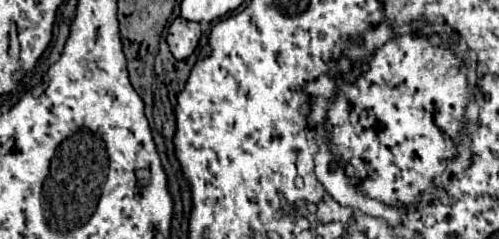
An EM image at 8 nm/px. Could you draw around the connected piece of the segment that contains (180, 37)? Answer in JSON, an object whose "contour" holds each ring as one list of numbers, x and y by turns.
{"contour":[[175,18,169,26,169,34,167,34,167,44,173,52,173,56,177,60,185,60,193,54,193,50,197,48,197,42,201,38,201,28,197,22,185,20,185,18]]}

